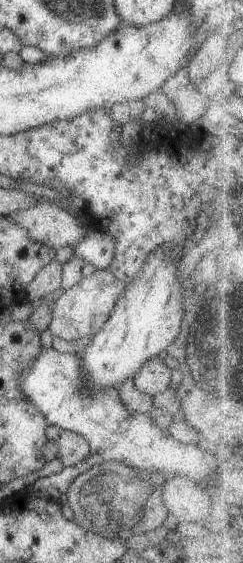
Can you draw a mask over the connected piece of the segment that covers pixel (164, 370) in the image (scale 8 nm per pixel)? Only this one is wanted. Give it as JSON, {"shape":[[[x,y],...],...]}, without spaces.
{"shape":[[[156,356],[142,365],[133,380],[142,393],[155,396],[169,388],[170,376],[171,369],[166,366],[165,360]]]}

